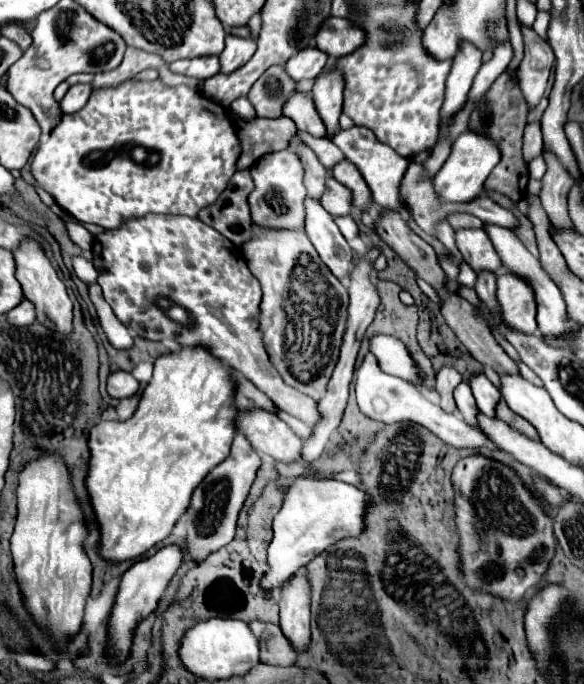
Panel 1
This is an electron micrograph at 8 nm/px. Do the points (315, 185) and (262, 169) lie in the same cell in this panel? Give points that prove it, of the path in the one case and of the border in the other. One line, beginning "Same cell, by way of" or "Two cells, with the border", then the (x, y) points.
Two cells, with the border (289, 147), (289, 150), (293, 150), (293, 152), (296, 152), (301, 157), (301, 160), (304, 161), (304, 183), (307, 189), (308, 197)

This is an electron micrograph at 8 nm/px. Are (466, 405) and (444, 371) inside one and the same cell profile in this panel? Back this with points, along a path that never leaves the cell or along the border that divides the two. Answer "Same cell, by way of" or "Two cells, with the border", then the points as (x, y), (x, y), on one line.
Two cells, with the border (456, 411), (455, 399), (453, 396), (454, 387), (457, 387), (462, 381), (464, 381)

